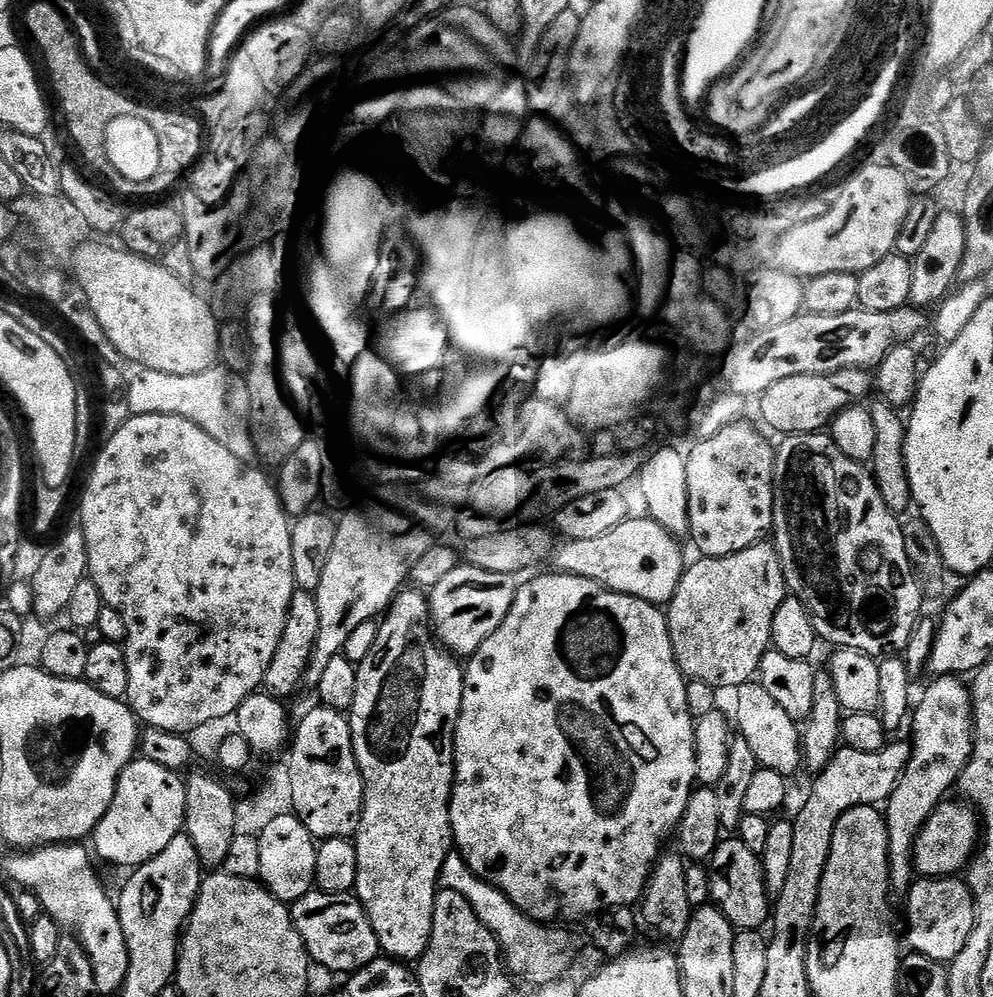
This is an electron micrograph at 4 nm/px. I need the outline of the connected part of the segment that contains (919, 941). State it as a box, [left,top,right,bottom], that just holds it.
[906,878,974,962]

